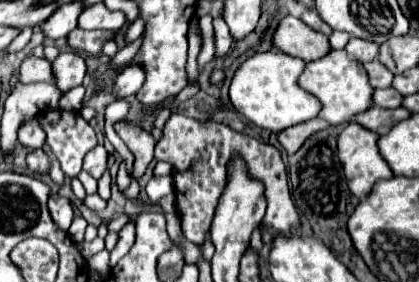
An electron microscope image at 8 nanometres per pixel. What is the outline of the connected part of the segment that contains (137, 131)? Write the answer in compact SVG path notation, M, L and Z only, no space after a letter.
M114 124L114 128L116 128L116 132L118 132L118 136L124 140L124 144L132 150L132 154L136 156L136 164L134 164L134 178L138 180L142 174L144 174L144 170L146 170L146 166L148 166L148 162L152 160L152 152L154 152L154 144L156 144L156 140L148 134L148 132L144 132L142 128L138 128L136 124Z

